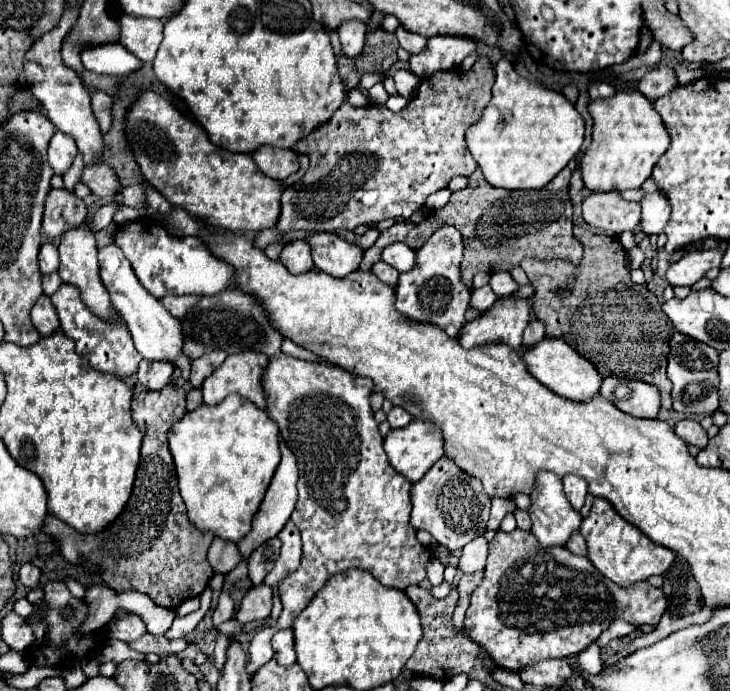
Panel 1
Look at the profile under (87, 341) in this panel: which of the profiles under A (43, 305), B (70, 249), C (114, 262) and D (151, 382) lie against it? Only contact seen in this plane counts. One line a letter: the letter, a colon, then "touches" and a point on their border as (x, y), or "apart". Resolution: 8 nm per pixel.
A: touches (56, 311)
B: touches (87, 305)
C: touches (129, 332)
D: touches (138, 366)

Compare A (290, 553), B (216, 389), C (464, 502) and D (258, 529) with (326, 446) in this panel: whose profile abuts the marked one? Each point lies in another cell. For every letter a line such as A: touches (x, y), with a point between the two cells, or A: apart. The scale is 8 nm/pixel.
A: touches (301, 551)
B: touches (264, 385)
C: touches (411, 509)
D: touches (298, 473)

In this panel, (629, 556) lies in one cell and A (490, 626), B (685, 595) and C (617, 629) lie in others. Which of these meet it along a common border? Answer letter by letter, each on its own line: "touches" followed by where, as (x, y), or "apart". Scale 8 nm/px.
A: touches (610, 579)
B: touches (669, 566)
C: apart

